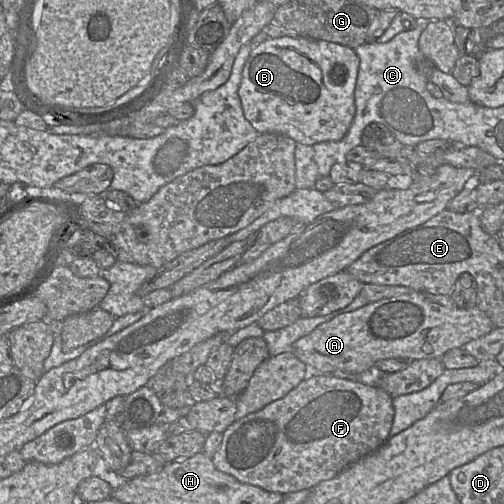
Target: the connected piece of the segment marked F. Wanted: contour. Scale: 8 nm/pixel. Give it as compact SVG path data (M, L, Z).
M313 374L283 398L235 420L222 433L221 445L212 460L219 471L244 484L270 492L289 494L310 490L379 449L390 438L393 419L393 398L377 385L365 384L356 378L343 379L331 374Z

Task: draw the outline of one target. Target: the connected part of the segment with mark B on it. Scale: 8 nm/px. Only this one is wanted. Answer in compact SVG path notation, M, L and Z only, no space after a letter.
M279 37L252 48L238 89L244 116L259 133L286 135L297 143L312 145L340 141L353 122L356 108L354 90L360 60L354 49L309 37Z

